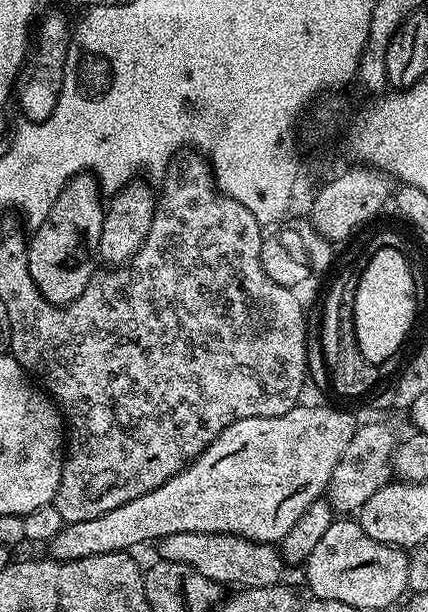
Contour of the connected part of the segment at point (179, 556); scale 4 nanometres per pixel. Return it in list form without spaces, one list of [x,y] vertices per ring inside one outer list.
[[[179,533],[161,537],[158,548],[159,560],[188,565],[207,581],[221,586],[236,584],[236,587],[257,589],[279,585],[285,580],[286,562],[279,548],[267,541],[251,541],[229,533]]]

